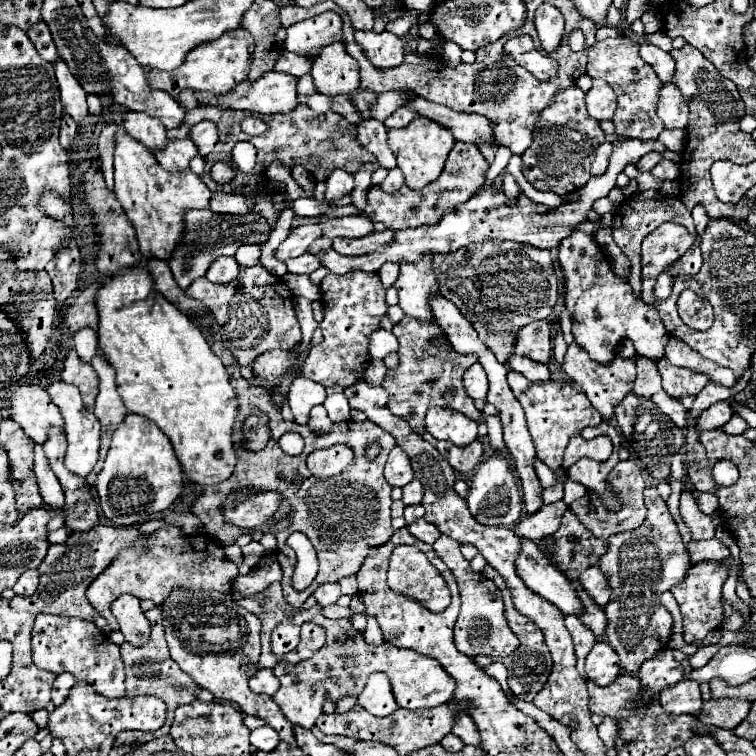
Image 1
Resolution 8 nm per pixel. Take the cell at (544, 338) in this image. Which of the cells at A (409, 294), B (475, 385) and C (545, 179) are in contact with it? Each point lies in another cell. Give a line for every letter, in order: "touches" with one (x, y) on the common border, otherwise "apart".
A: apart
B: apart
C: apart

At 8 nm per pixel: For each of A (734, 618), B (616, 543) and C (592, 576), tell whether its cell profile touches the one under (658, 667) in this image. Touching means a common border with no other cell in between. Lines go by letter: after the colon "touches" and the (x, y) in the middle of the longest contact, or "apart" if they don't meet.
A: apart
B: touches (650, 657)
C: apart

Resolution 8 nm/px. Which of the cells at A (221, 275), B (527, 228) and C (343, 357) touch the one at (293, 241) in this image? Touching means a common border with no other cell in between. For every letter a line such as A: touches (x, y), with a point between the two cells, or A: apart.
A: apart
B: touches (313, 241)
C: apart

